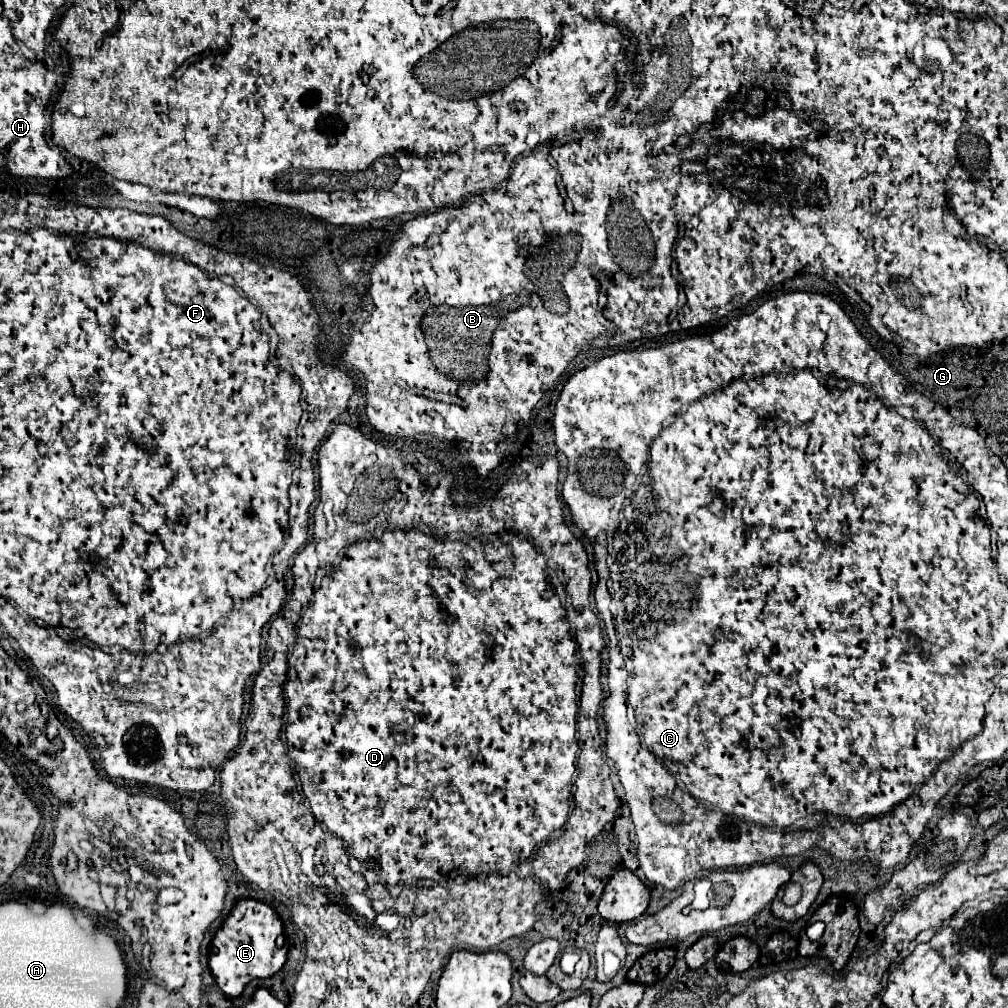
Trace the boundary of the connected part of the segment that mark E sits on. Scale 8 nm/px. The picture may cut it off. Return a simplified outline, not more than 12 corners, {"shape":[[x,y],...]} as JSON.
{"shape":[[237,900],[213,938],[209,968],[227,996],[277,974],[283,922]]}

